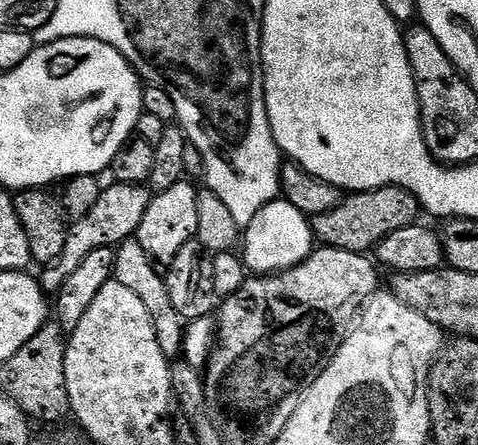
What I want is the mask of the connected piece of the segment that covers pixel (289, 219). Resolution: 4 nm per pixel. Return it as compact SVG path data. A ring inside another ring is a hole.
M273 203L262 207L254 219L242 229L242 260L249 270L256 275L282 273L293 269L298 263L312 254L314 234L309 218L298 207L287 203Z

